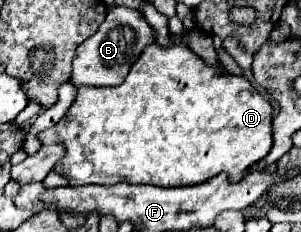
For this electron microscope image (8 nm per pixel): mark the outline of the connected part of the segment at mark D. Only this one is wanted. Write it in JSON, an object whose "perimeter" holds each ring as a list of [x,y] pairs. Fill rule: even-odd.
{"perimeter":[[[152,43],[130,67],[122,85],[102,89],[82,87],[68,115],[54,127],[42,131],[40,141],[66,145],[66,157],[62,157],[54,171],[66,175],[70,185],[116,185],[126,181],[182,187],[204,183],[222,171],[228,173],[230,181],[240,181],[254,163],[270,153],[272,117],[272,103],[264,99],[246,77],[210,67],[184,43],[168,47]],[[86,163],[90,163],[90,171],[82,175],[82,165]]]}

